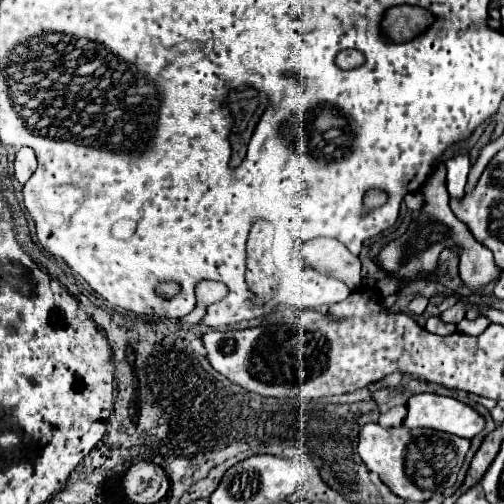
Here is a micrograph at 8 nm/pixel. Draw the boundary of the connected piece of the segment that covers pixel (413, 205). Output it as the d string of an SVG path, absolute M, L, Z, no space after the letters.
M419 191L419 193L407 193L405 195L405 205L411 209L411 211L421 211L425 203L425 195Z

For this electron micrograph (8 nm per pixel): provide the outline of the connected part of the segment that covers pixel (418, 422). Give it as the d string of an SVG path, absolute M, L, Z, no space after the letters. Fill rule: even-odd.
M419 393L407 401L407 429L435 429L471 439L485 427L485 419L469 405L435 393Z

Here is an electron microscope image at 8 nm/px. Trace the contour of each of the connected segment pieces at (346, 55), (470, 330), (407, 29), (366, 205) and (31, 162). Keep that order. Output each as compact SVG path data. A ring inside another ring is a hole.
M345 49L337 53L335 63L341 69L353 69L353 67L361 67L361 63L365 63L365 57L357 49Z
M477 317L475 321L469 321L469 319L459 321L457 323L457 329L461 333L467 333L467 335L479 335L487 325L489 325L489 319L487 317Z
M395 5L387 9L383 19L383 31L391 41L411 41L435 21L435 15L414 5Z
M381 189L367 191L367 195L365 195L365 199L363 199L363 211L377 209L377 207L381 207L385 201L387 201L387 195L385 195L385 191L381 191Z
M21 147L15 155L15 179L19 183L27 183L29 177L35 173L35 169L37 169L35 153L29 147Z

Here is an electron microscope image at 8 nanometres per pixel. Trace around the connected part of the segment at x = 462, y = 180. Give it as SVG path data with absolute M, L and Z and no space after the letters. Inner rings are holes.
M451 161L451 165L447 167L447 189L449 189L449 195L451 197L463 197L465 183L467 183L467 173L465 171L461 173L461 169L457 169L457 165Z

